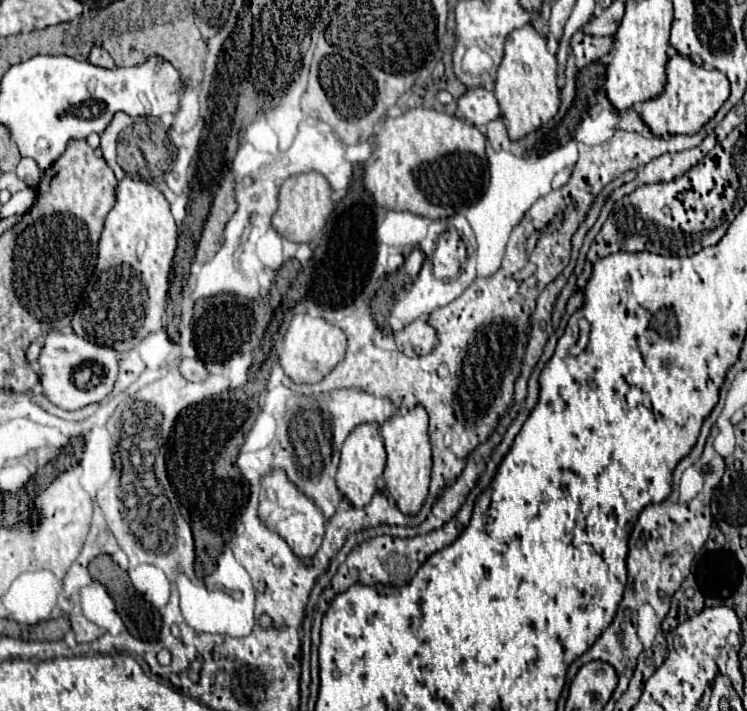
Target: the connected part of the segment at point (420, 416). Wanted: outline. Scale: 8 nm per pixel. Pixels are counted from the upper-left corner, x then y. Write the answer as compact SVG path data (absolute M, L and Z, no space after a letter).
M416 404L412 410L394 414L380 426L380 434L384 438L384 446L386 446L386 454L388 454L386 468L384 468L386 490L404 514L416 514L428 496L430 468L432 468L428 414L426 414L424 406Z

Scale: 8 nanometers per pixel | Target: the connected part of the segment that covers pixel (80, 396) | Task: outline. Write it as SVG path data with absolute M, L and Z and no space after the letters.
M44 334L44 346L38 356L38 374L44 396L62 410L78 410L100 402L112 392L118 376L118 358L112 348L102 348L76 334Z

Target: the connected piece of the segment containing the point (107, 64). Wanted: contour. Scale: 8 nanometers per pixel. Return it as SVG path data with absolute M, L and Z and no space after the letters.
M94 48L92 52L90 52L90 58L88 58L92 64L96 64L96 66L100 66L100 68L114 68L114 60L112 60L112 56L104 50L104 48Z

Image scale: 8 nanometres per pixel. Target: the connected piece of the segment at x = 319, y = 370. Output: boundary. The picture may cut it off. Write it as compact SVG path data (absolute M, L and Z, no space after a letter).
M308 314L294 316L284 336L280 366L296 384L318 382L344 358L344 352L346 352L346 336L338 326L328 324L324 318L312 318Z

